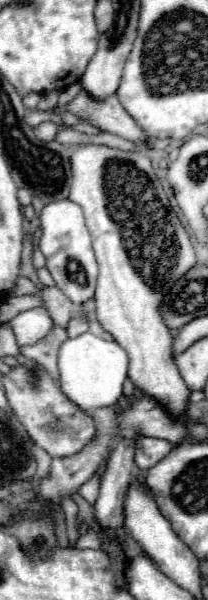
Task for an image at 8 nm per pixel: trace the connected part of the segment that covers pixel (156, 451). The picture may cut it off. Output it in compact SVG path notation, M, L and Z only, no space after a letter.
M137 438L135 442L135 464L141 470L153 468L157 462L161 462L171 452L171 442L159 440L159 438Z

